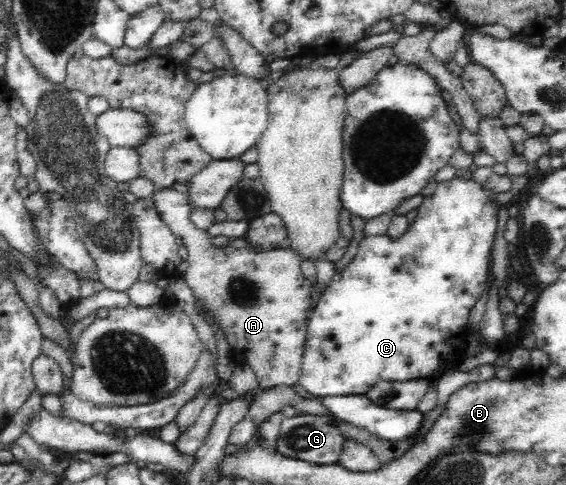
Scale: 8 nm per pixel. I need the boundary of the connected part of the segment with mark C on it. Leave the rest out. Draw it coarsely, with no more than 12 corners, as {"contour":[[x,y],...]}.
{"contour":[[469,175],[311,310],[314,397],[464,359],[497,208]]}

